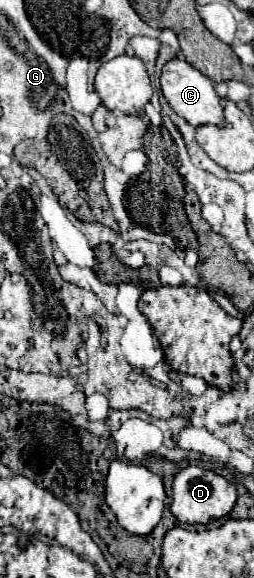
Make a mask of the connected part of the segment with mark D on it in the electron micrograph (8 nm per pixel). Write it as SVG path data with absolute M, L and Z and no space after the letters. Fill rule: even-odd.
M187 466L173 480L171 512L179 522L185 522L185 524L209 524L211 520L223 518L235 506L235 500L237 500L235 484L227 482L223 476L215 474L213 470L205 470L199 466Z

